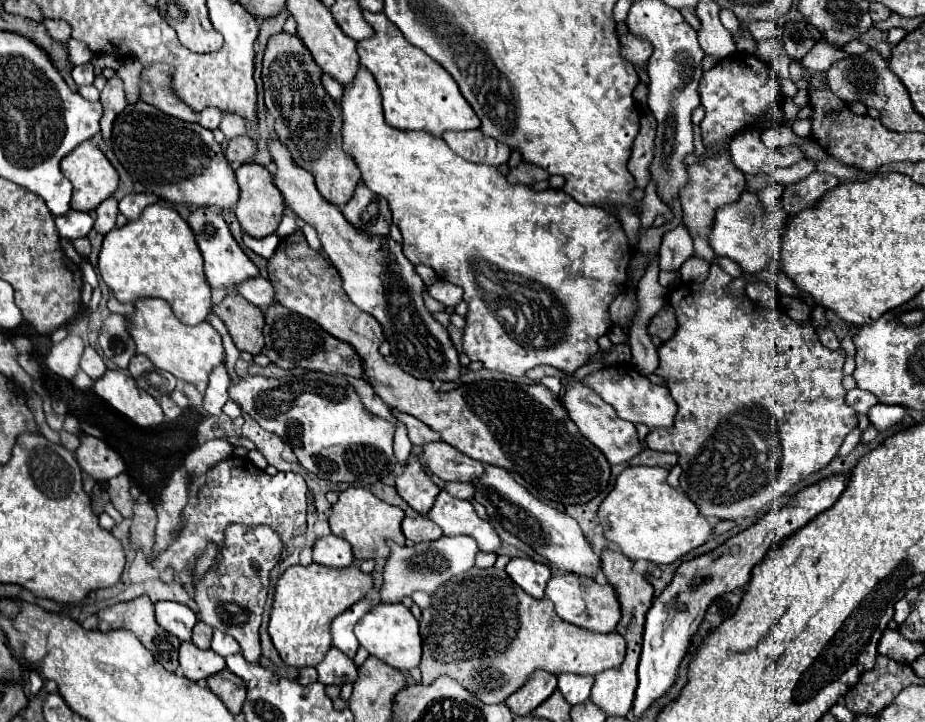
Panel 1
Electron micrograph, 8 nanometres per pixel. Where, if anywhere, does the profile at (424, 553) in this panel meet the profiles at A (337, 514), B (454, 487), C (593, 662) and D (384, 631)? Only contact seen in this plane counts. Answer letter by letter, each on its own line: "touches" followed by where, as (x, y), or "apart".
A: touches (387, 545)
B: apart
C: touches (451, 578)
D: touches (390, 603)

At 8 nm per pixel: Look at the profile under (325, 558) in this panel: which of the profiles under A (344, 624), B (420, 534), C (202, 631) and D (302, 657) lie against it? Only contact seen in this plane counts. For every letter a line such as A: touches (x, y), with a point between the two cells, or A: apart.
A: apart
B: apart
C: apart
D: touches (333, 567)

